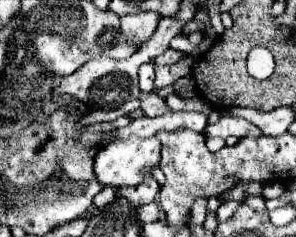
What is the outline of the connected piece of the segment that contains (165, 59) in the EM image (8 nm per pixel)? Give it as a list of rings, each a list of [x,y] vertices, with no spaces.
[[[169,48],[164,55],[156,57],[154,63],[156,65],[172,65],[172,63],[177,63],[180,59],[185,58],[188,54]]]

